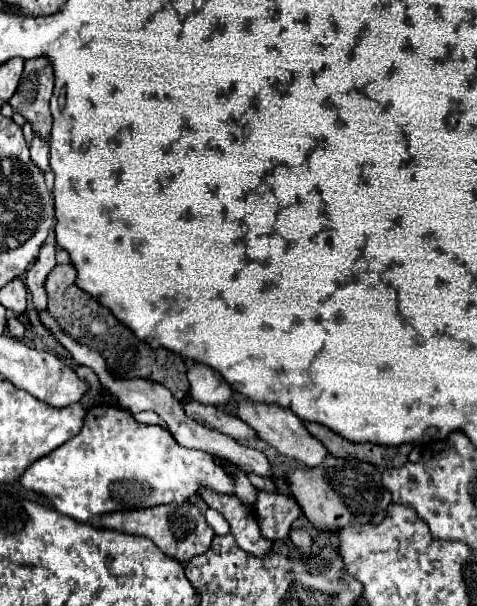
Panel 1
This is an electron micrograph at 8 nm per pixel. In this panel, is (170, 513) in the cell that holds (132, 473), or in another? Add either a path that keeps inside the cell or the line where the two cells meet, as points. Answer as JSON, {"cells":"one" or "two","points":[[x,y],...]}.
{"cells":"two","points":[[97,522],[99,517],[109,514],[110,512],[137,510],[140,508],[149,508],[160,504],[184,503],[190,501]]}

